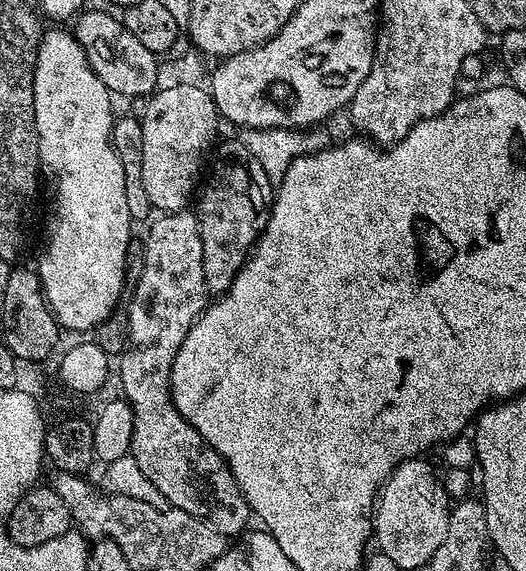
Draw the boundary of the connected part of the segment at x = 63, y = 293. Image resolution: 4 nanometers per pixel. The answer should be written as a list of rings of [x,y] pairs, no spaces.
[[[44,30],[43,40],[37,53],[37,65],[35,66],[35,76],[33,77],[33,93],[35,94],[35,128],[39,138],[39,162],[42,170],[51,174],[51,179],[55,182],[55,224],[51,227],[51,236],[47,239],[47,248],[43,251],[43,256],[39,259],[37,270],[39,280],[43,286],[43,296],[51,306],[51,311],[55,315],[60,328],[67,331],[87,331],[94,332],[107,318],[120,306],[119,298],[123,295],[123,278],[127,275],[127,246],[131,243],[131,226],[133,220],[129,213],[129,205],[125,202],[125,169],[121,169],[121,161],[111,144],[111,126],[115,124],[116,112],[111,112],[111,99],[113,92],[103,84],[101,77],[93,73],[81,45],[77,42],[74,34],[67,31]]]

